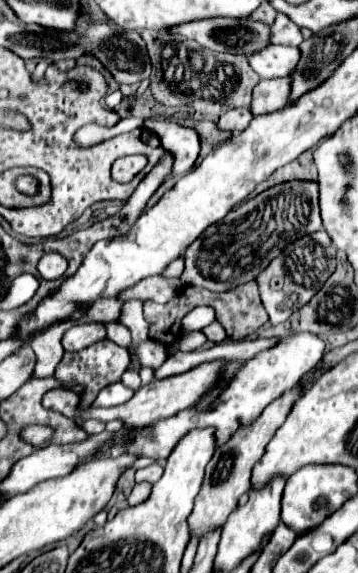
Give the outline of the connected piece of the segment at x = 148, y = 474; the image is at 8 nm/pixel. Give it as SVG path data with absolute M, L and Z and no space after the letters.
M151 463L151 465L145 467L145 469L137 469L137 473L135 473L135 481L137 481L137 483L141 483L141 481L155 483L155 481L159 481L161 475L163 475L163 467L161 467L159 463Z

